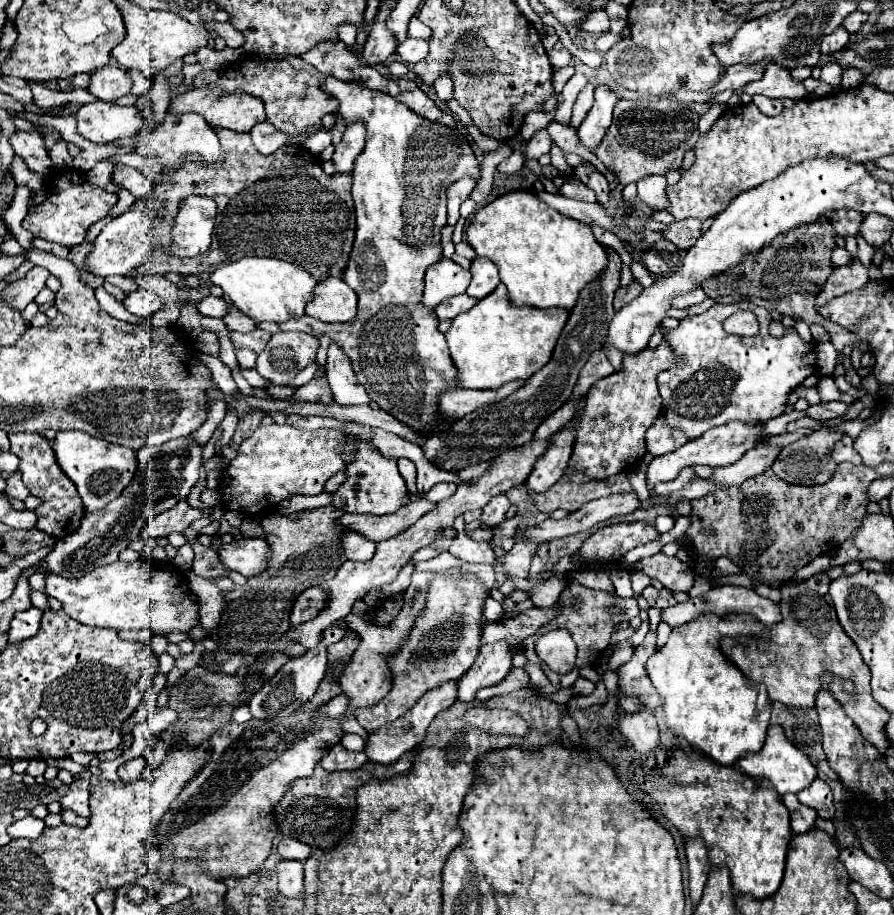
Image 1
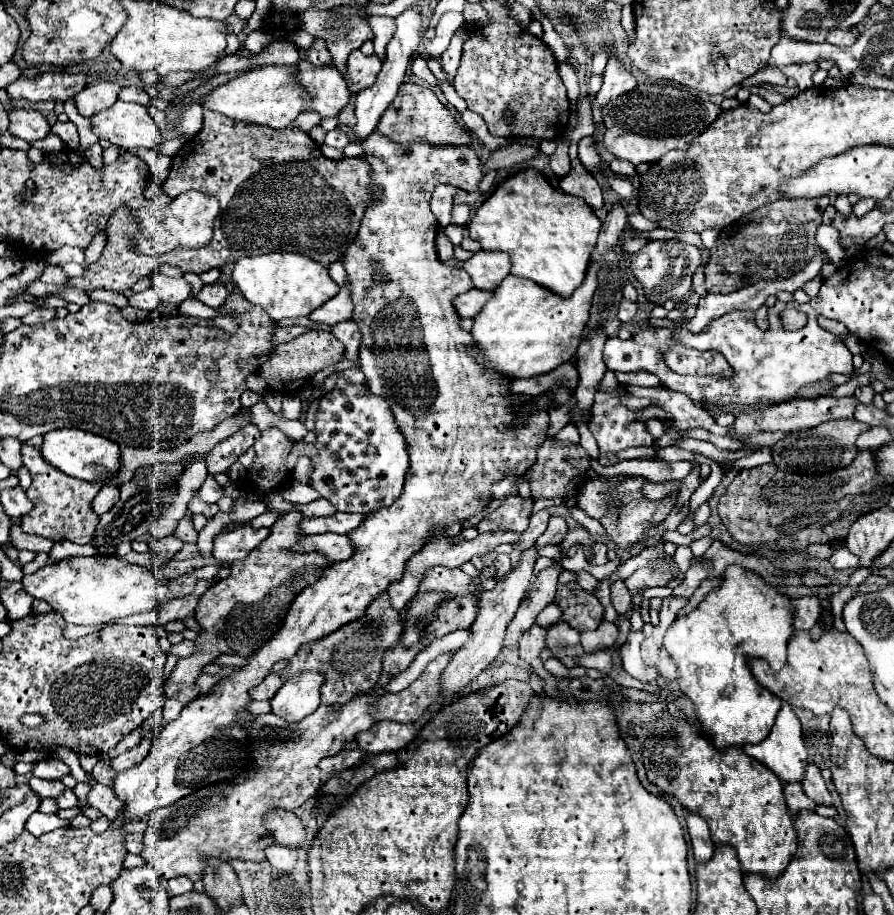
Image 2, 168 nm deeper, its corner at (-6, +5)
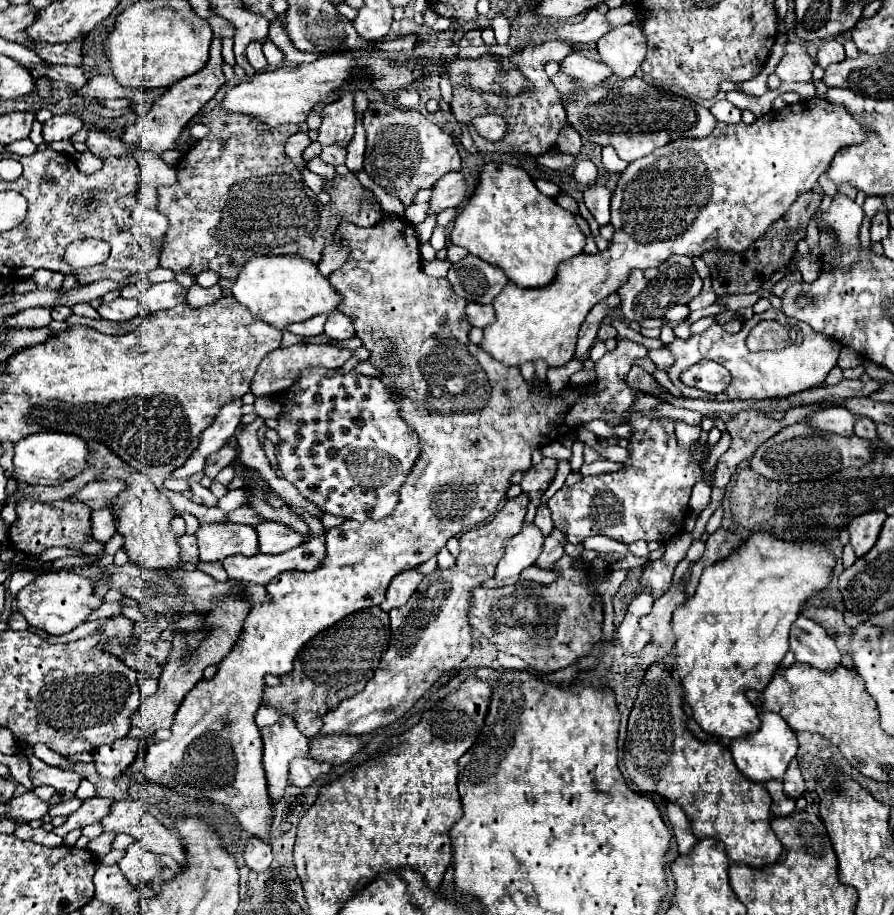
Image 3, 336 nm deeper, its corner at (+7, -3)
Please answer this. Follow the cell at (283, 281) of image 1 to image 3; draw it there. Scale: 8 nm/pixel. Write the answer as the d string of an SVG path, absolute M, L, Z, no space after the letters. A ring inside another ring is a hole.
M300 256L252 258L236 278L232 296L250 308L256 318L262 318L274 328L286 328L292 322L304 322L316 314L330 314L340 304L340 294L336 294L332 284L318 274L318 266Z

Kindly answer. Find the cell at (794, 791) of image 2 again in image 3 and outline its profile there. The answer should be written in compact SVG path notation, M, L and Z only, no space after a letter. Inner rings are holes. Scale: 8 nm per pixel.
M766 782L766 790L772 796L772 814L774 816L786 816L794 812L794 798L788 798L788 794L784 794L782 790L782 782Z

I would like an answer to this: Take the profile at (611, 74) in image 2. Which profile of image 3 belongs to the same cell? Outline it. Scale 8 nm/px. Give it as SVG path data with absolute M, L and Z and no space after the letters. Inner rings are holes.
M624 24L608 32L598 42L602 62L614 70L614 76L606 80L608 88L614 88L618 80L634 76L646 56L646 38L640 26Z

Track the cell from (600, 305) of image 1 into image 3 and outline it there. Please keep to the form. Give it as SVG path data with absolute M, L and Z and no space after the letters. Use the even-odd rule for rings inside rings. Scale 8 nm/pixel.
M592 184L584 190L584 204L598 224L610 222L610 198L612 198L612 190L608 186Z

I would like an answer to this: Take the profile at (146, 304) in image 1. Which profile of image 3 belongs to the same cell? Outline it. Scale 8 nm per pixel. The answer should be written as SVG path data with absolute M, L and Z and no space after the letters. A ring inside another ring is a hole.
M120 296L108 304L102 302L98 308L98 314L100 318L110 320L110 322L124 322L124 320L132 320L134 316L138 316L140 310L142 310L140 300L126 300Z

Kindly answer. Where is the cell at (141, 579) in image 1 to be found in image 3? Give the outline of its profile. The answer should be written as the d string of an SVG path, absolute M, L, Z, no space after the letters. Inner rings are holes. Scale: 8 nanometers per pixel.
M56 570L36 576L28 586L24 586L16 594L16 606L18 612L26 618L26 622L34 628L46 630L52 636L66 634L74 630L78 624L86 622L92 610L96 610L104 600L94 596L94 588L90 580L70 572L70 570Z

